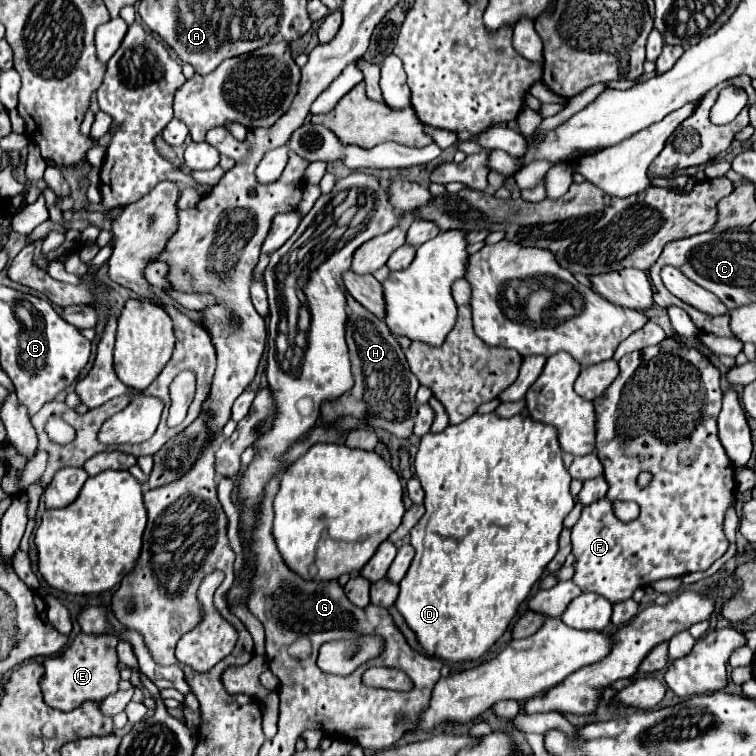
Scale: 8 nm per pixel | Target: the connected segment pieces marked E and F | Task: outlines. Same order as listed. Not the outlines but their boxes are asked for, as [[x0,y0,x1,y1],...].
[[41,632,119,712],[571,338,735,602]]

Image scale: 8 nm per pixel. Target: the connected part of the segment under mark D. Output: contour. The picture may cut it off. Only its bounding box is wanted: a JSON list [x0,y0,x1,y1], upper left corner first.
[395,412,575,662]

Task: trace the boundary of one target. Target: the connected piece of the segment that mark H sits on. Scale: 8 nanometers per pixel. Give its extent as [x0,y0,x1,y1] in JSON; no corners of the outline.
[321,294,421,440]

